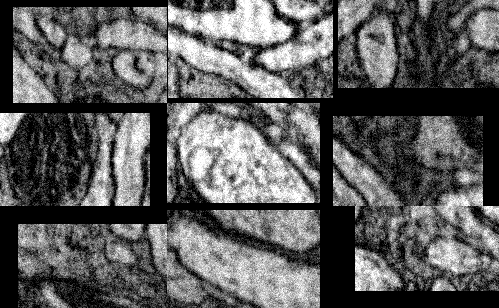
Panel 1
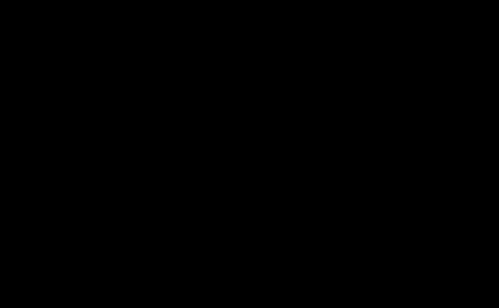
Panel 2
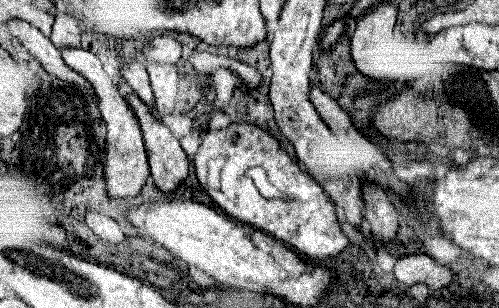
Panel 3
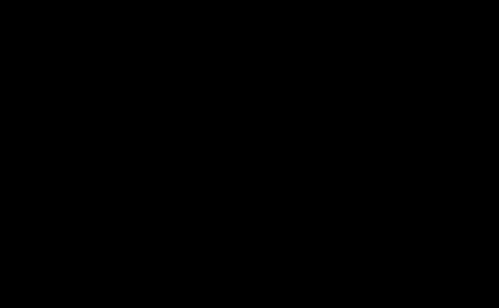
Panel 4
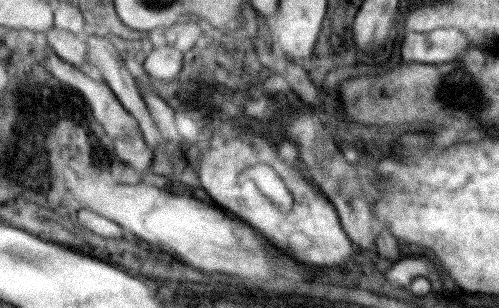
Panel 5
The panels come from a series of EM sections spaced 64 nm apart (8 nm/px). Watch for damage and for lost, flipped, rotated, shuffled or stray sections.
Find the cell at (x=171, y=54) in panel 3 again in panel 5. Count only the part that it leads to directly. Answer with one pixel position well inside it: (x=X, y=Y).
(x=184, y=34)

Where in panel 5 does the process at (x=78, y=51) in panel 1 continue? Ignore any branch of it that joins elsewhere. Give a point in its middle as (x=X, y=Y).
(x=69, y=17)

